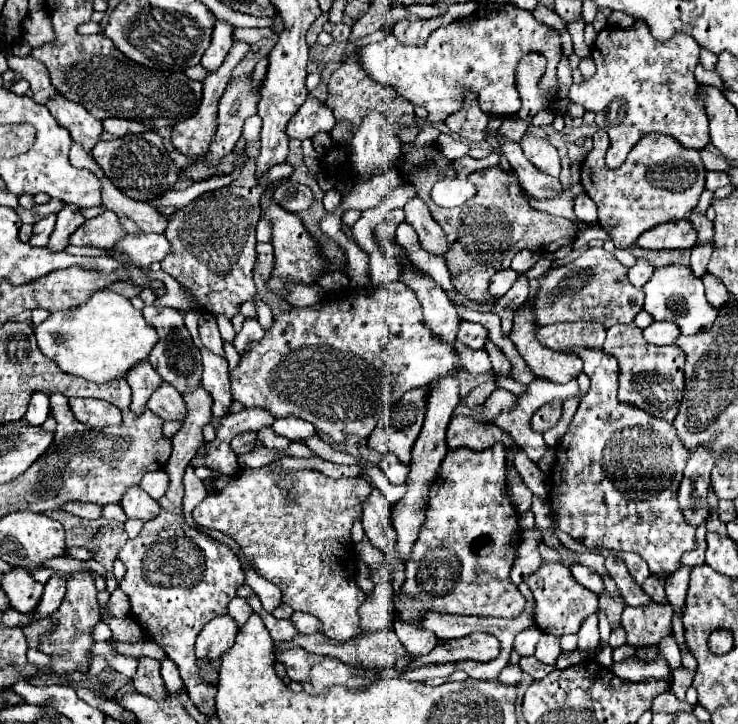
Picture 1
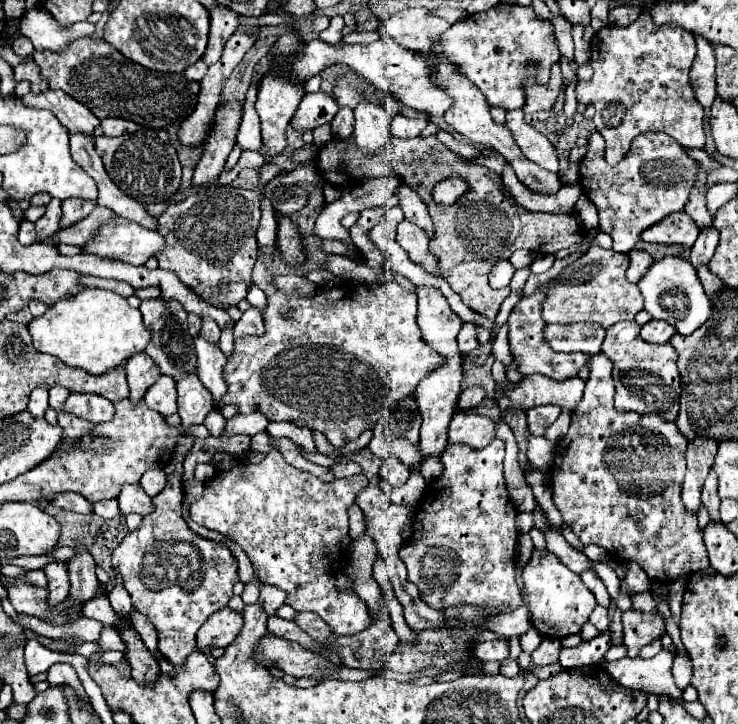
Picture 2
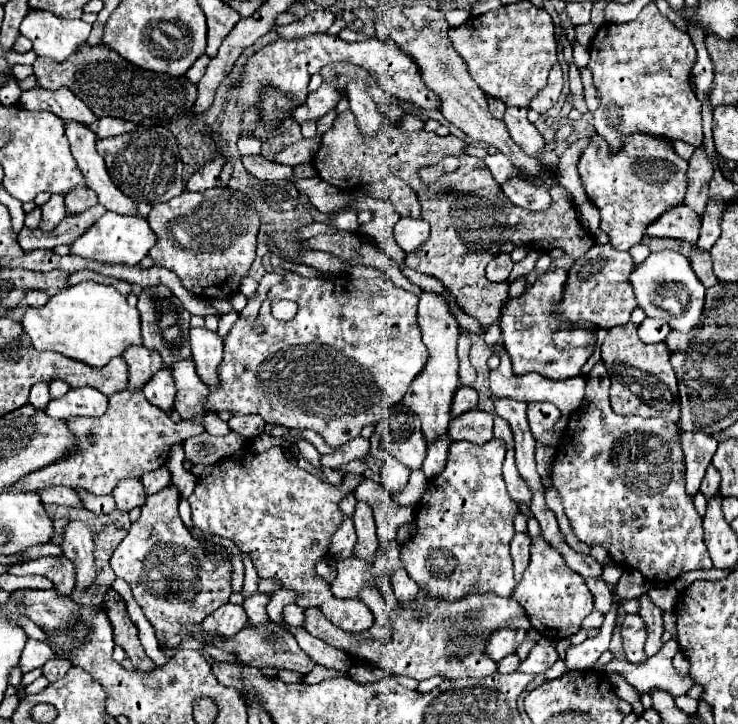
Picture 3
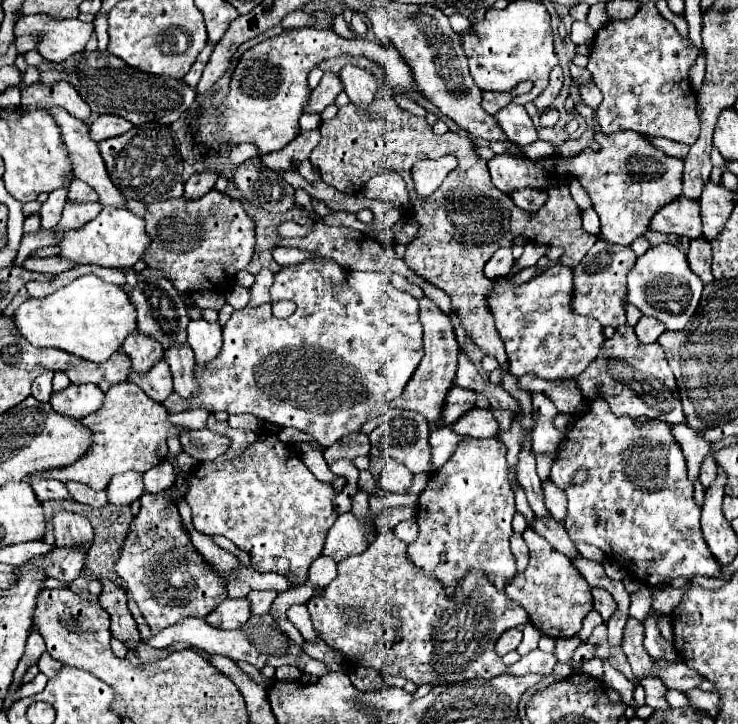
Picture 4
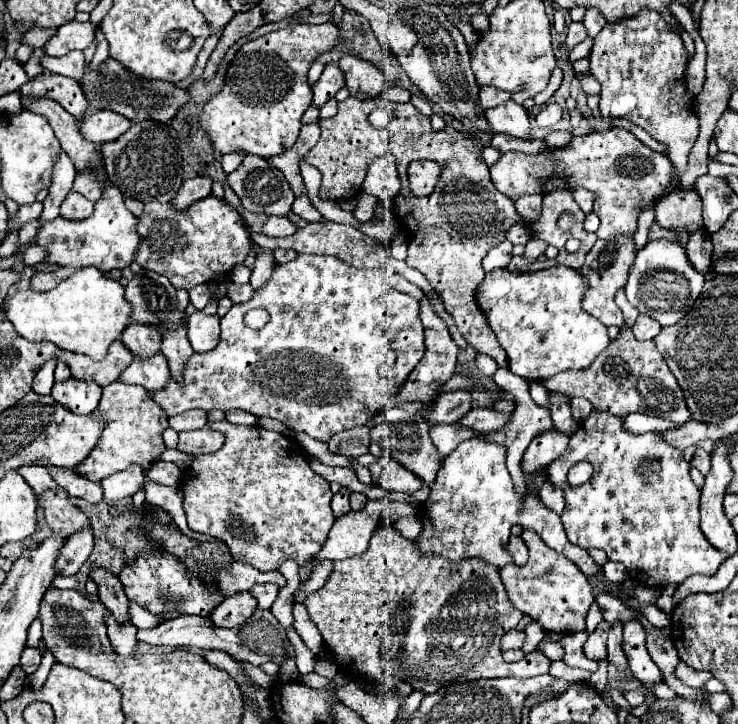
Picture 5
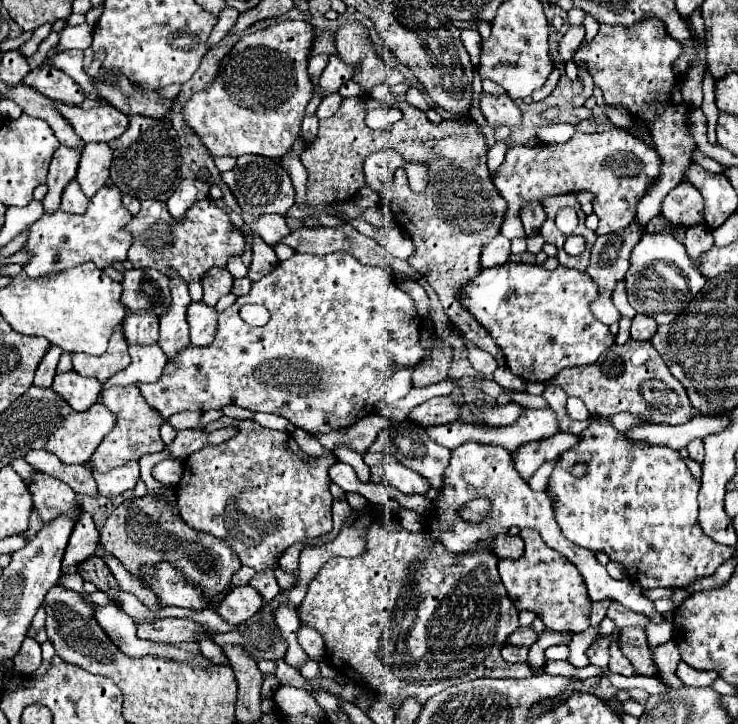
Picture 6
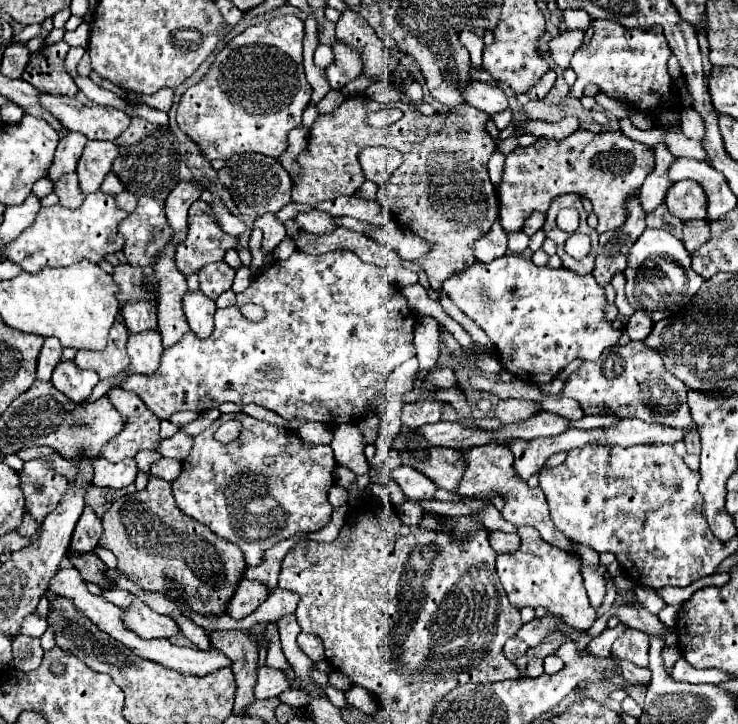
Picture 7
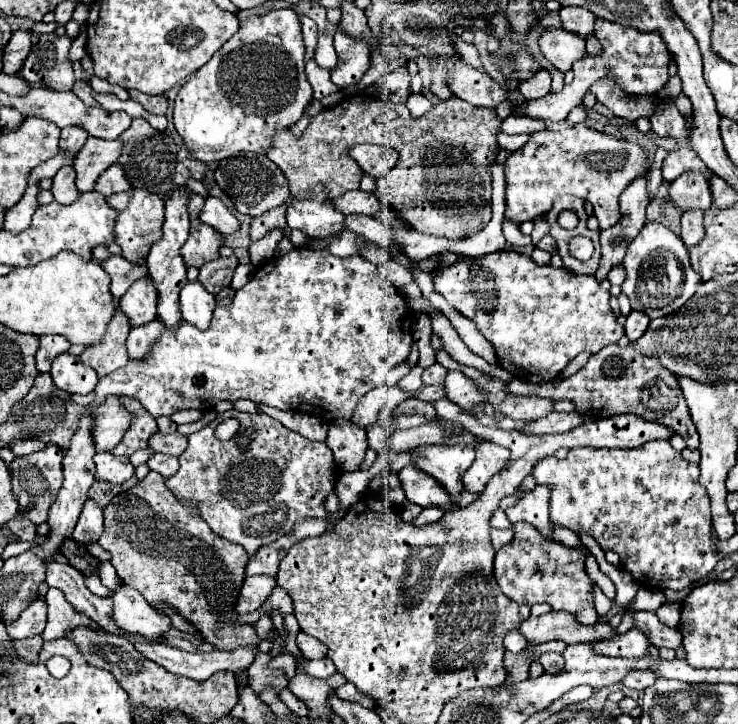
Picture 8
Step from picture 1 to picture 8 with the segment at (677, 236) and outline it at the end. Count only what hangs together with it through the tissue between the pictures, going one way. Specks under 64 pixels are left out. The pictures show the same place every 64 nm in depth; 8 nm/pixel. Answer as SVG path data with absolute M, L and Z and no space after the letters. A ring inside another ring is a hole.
M684 172L670 184L670 200L680 212L708 210L712 206L712 188L704 172Z

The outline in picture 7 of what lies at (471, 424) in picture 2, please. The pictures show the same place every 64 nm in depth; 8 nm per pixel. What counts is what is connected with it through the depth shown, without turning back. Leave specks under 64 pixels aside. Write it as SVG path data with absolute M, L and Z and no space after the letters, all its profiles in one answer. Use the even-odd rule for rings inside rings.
M500 400L496 406L496 418L510 424L510 422L520 422L528 420L536 414L542 412L542 406L534 400Z

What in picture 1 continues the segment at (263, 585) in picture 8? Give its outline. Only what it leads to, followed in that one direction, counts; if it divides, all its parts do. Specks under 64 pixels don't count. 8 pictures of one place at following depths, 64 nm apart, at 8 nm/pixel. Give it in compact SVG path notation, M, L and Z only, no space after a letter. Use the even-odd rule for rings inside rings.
M228 614L212 618L196 638L196 656L202 660L218 660L234 644L236 632L238 624Z

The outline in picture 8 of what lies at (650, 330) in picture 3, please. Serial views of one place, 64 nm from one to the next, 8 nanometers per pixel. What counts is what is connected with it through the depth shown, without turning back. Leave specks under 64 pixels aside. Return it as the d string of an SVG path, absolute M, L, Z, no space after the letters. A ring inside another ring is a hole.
M632 310L632 312L628 314L626 322L624 322L628 340L630 340L630 342L638 340L638 338L644 334L644 330L648 328L648 322L650 322L650 318L644 316L644 312L636 312L636 310Z

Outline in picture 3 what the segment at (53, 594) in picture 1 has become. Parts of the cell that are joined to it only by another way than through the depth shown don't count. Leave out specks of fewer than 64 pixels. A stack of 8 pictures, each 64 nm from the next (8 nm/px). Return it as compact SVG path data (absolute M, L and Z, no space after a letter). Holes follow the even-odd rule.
M44 556L38 560L14 564L14 566L10 566L8 572L16 574L16 576L26 576L26 574L46 576L54 582L54 588L60 594L70 594L76 584L76 568L74 568L72 560L68 560L66 556Z

